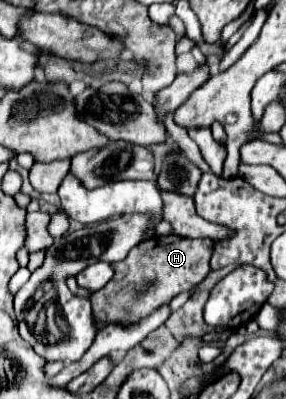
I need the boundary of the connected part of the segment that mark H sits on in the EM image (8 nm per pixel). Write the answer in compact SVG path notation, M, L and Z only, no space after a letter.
M175 234L153 236L143 240L143 244L137 244L125 260L111 264L115 276L103 290L91 296L95 326L101 328L109 322L137 322L163 304L169 304L177 294L195 288L209 274L211 248L213 244L209 238L191 240Z

